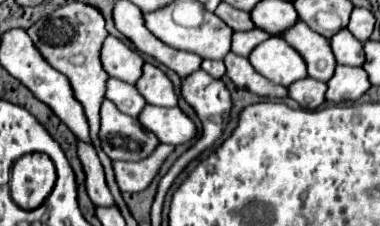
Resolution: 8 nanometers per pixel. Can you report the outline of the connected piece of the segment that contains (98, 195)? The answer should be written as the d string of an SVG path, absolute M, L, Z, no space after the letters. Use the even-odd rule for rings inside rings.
M78 140L78 156L80 156L80 162L86 172L86 190L88 190L90 200L96 206L116 206L116 202L108 190L106 178L104 178L104 168L100 164L100 158L98 158L94 146Z

